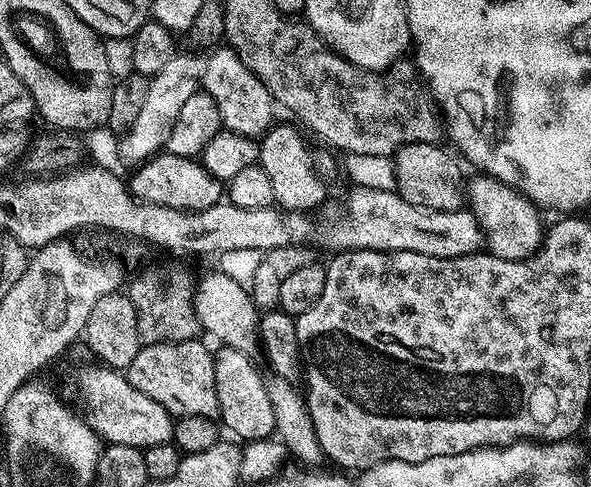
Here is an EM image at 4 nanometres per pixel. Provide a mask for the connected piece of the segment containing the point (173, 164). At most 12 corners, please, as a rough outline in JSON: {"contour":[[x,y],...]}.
{"contour":[[162,151],[127,184],[140,201],[191,213],[222,204],[200,160]]}

